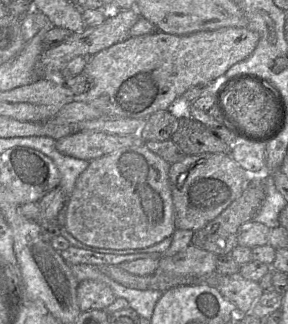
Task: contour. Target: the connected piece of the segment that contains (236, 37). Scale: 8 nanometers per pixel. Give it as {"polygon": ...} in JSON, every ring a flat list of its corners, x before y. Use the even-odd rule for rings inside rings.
{"polygon":[[224,27,187,35,156,31,141,36,130,36,91,57,82,72,90,81,89,89,82,99,98,109,102,115,146,120,155,112,168,111,172,103,188,89,225,74,232,65,244,60,253,52,259,39,259,33,248,27]]}

